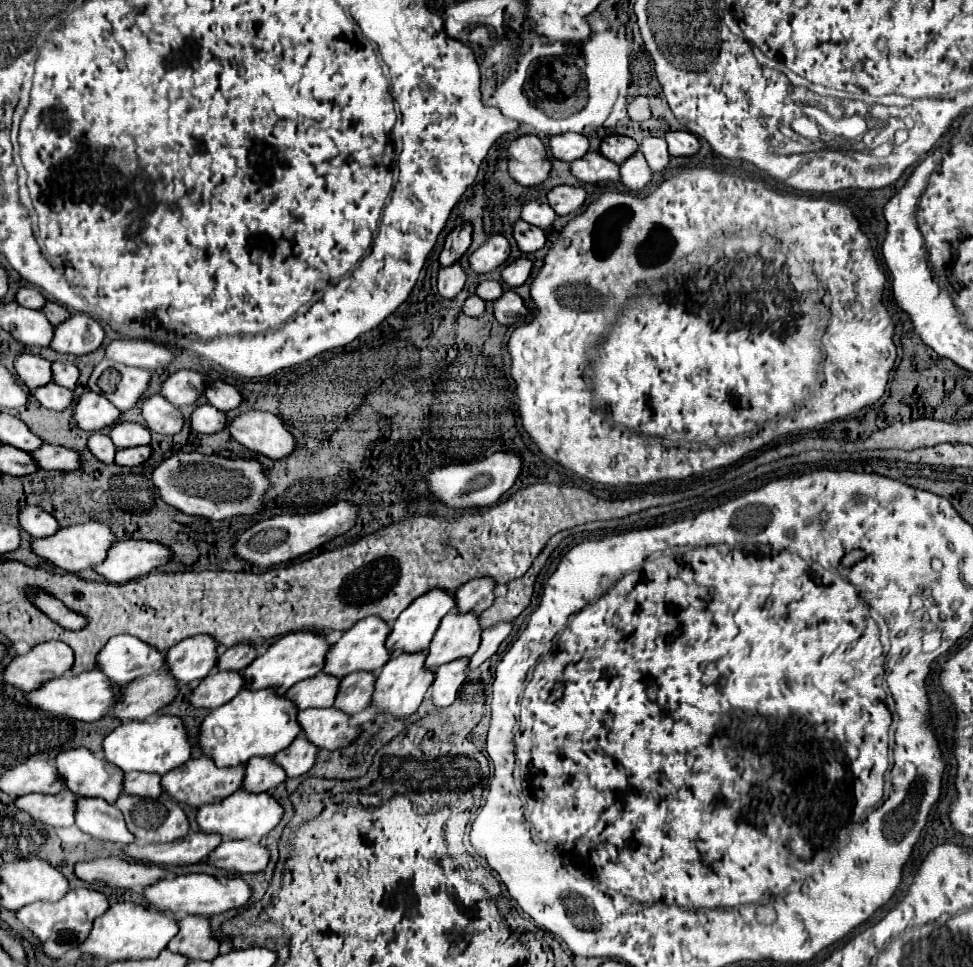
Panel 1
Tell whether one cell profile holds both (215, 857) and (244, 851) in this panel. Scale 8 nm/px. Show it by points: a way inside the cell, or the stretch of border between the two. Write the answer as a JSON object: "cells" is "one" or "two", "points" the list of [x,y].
{"cells":"one","points":[[231,850]]}

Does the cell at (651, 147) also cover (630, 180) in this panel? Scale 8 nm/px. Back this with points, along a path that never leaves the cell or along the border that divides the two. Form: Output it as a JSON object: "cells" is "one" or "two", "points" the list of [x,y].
{"cells":"two","points":[[639,149],[642,151],[653,173]]}

